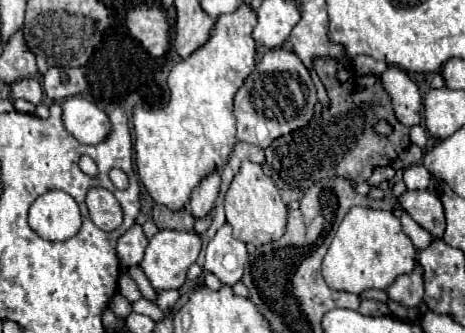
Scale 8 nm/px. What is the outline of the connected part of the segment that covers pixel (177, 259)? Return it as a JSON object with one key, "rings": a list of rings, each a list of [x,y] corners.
{"rings":[[[161,230],[149,240],[149,246],[145,250],[145,256],[143,256],[139,268],[143,270],[143,274],[147,276],[147,280],[151,282],[155,292],[177,290],[183,286],[183,282],[187,278],[187,270],[197,260],[199,250],[201,250],[201,236],[197,236],[195,232]]]}

